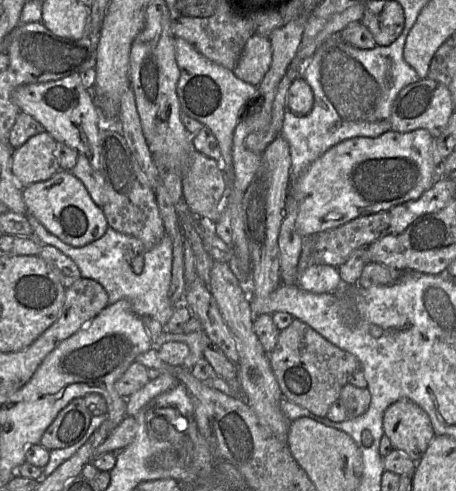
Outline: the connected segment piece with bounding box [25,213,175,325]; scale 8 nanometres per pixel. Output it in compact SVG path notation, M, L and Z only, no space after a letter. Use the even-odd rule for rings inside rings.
M31 214L25 215L34 231L36 240L42 245L50 245L70 257L78 266L81 277L90 278L100 283L107 292L110 305L121 299L128 300L133 313L140 317L150 317L162 325L171 318L175 306L170 302L168 291L172 279L173 250L172 241L164 235L160 242L151 249L145 249L142 242L134 237L120 233L108 227L105 234L83 247L74 247L62 242L51 234ZM141 256L144 261L143 270L136 274L131 261Z

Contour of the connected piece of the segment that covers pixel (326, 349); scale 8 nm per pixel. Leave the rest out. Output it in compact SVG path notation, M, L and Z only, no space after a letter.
M293 319L289 326L280 331L277 343L269 354L269 361L283 399L319 417L327 415L350 375L361 368L354 355L333 345L298 319Z

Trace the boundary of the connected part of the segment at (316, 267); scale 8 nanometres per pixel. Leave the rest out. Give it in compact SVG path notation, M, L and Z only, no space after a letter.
M313 264L300 273L297 285L304 291L323 294L337 292L342 281L337 267L327 264Z

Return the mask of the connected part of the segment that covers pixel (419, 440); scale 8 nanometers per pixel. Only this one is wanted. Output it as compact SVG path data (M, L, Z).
M407 399L392 403L384 412L383 431L394 450L417 462L436 436L428 415Z

